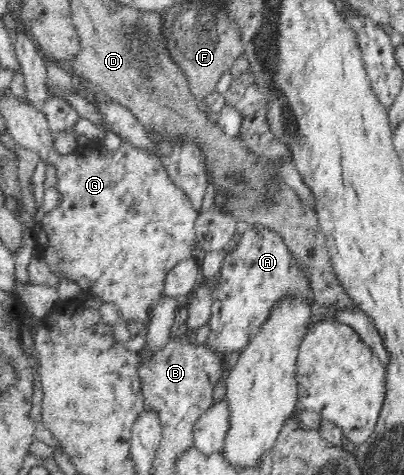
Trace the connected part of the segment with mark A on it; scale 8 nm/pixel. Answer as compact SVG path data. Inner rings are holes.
M255 226L242 234L238 245L228 250L220 272L213 288L211 317L208 321L210 332L206 342L220 355L220 359L232 351L241 352L268 321L273 307L282 298L292 295L315 303L307 272L299 267L280 234L264 226Z

